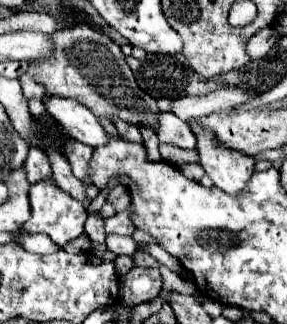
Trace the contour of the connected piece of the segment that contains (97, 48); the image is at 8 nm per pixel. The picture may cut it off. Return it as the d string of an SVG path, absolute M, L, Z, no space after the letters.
M65 27L53 33L55 39L55 55L53 59L33 61L37 71L37 81L45 85L47 95L75 99L81 105L89 107L97 117L119 117L137 127L151 127L157 131L159 109L153 107L157 101L133 85L133 73L121 53L119 45L115 45L107 35L89 27Z

